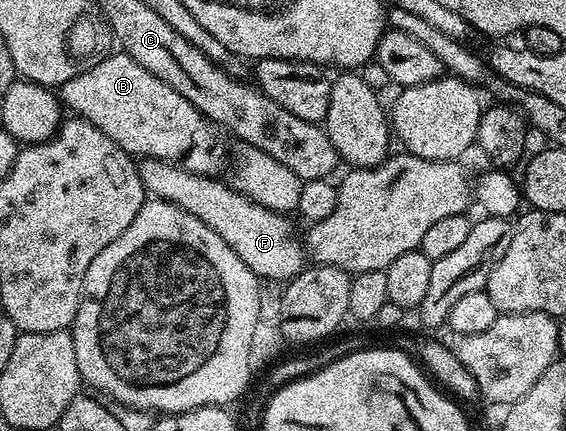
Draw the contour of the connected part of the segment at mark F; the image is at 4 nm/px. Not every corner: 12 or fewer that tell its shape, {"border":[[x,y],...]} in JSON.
{"border":[[144,158],[149,197],[206,222],[261,281],[305,270],[285,213],[216,176]]}

